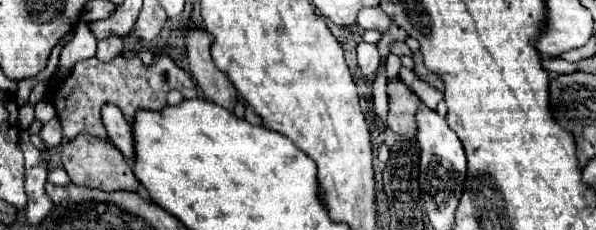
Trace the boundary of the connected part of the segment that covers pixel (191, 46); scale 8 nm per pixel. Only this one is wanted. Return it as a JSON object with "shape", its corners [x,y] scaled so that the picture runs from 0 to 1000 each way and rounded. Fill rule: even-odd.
{"shape":[[[310,122],[310,200],[320,287],[320,330],[331,348],[341,409],[361,452],[391,478],[398,443],[398,391],[381,339],[381,322],[374,322],[357,278],[351,226],[357,200],[357,157],[341,122]]]}

